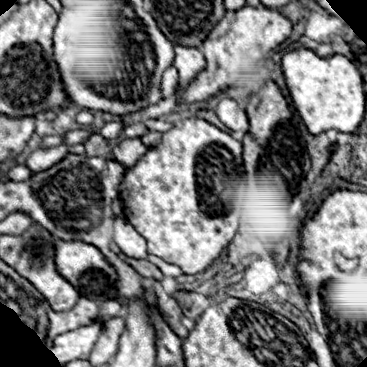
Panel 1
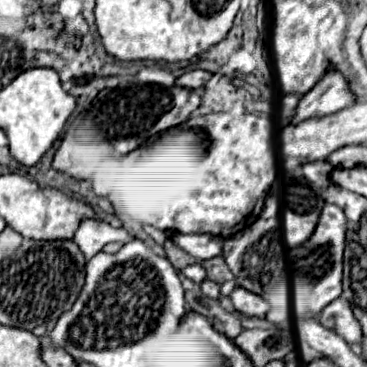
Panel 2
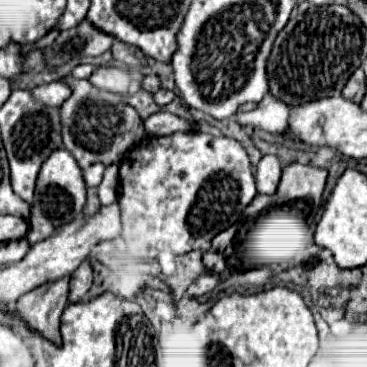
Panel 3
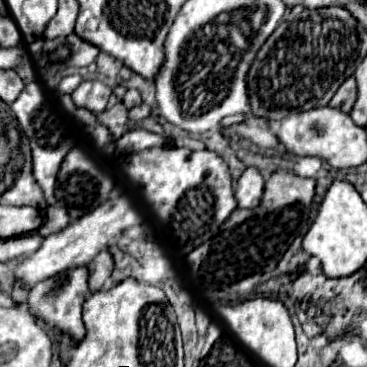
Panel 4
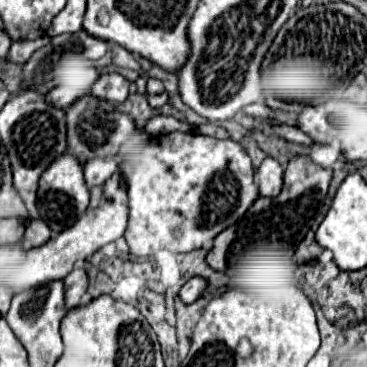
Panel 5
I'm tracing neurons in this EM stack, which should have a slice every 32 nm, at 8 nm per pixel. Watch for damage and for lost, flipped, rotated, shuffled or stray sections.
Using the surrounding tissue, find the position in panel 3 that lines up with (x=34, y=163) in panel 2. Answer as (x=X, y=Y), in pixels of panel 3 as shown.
(x=342, y=170)

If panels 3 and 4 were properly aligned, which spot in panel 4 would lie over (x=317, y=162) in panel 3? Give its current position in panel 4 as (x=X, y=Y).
(x=301, y=172)

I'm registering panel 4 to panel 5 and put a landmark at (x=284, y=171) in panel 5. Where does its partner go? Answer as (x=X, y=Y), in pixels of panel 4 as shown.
(x=266, y=182)

